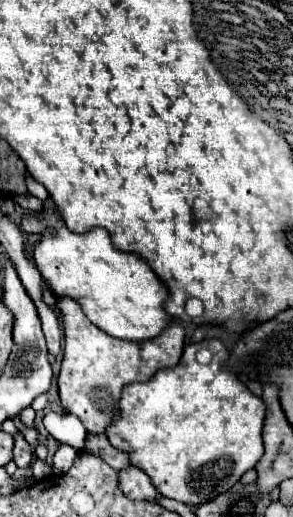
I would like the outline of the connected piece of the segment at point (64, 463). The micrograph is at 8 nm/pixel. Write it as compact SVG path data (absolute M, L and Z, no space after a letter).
M60 445L58 451L54 453L54 473L66 473L74 461L74 457L78 455L78 451L70 445Z

